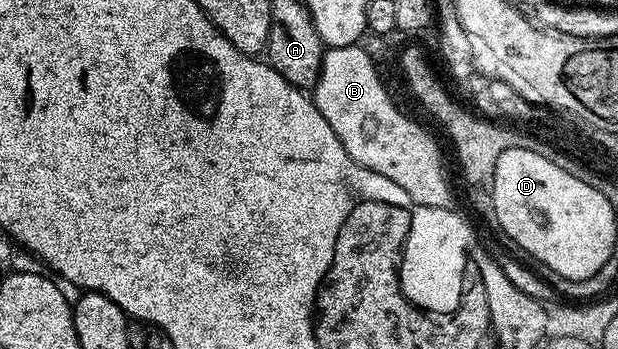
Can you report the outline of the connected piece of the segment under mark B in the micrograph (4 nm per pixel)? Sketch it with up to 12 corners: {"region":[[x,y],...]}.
{"region":[[365,46],[331,47],[312,98],[360,165],[450,207],[438,143]]}

